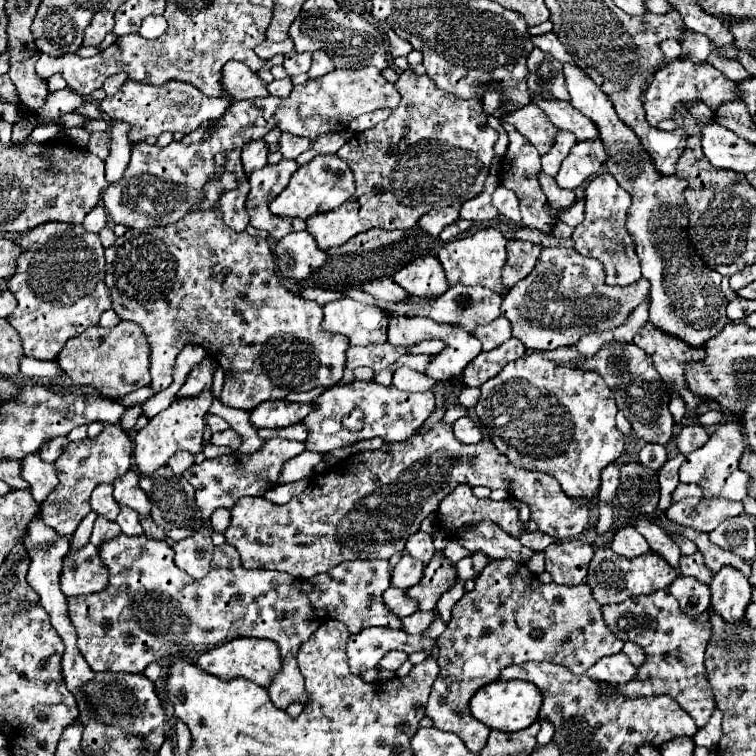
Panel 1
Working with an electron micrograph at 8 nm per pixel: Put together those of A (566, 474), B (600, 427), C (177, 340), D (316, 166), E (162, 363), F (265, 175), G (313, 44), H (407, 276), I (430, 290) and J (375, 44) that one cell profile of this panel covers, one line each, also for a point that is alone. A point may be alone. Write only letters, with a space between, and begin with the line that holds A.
A B
C E
D
F
G J
H I

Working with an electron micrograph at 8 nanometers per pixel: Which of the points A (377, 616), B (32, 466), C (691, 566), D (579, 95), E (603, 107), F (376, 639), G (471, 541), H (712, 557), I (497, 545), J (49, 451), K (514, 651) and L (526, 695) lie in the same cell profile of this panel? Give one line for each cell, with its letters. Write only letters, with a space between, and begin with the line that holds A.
A
B
C
D E
F
G I
H
J
K
L

